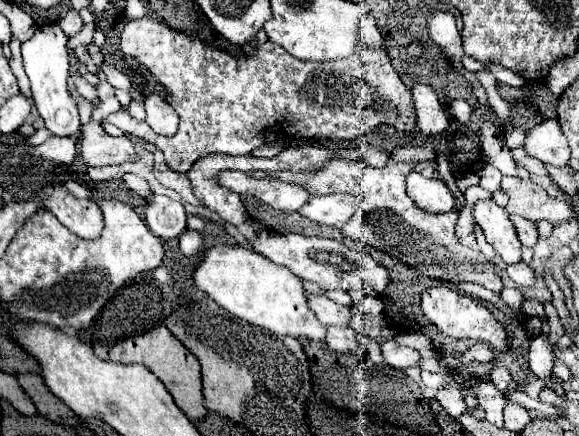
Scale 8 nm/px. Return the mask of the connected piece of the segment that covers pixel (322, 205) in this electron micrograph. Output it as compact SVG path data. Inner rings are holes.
M329 194L329 196L313 196L299 212L317 224L343 228L351 216L357 212L359 200L353 194Z

